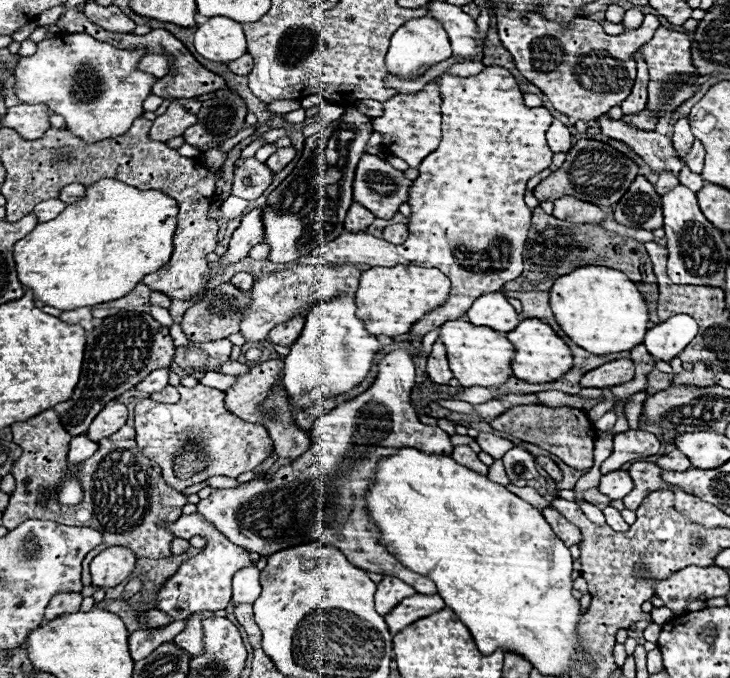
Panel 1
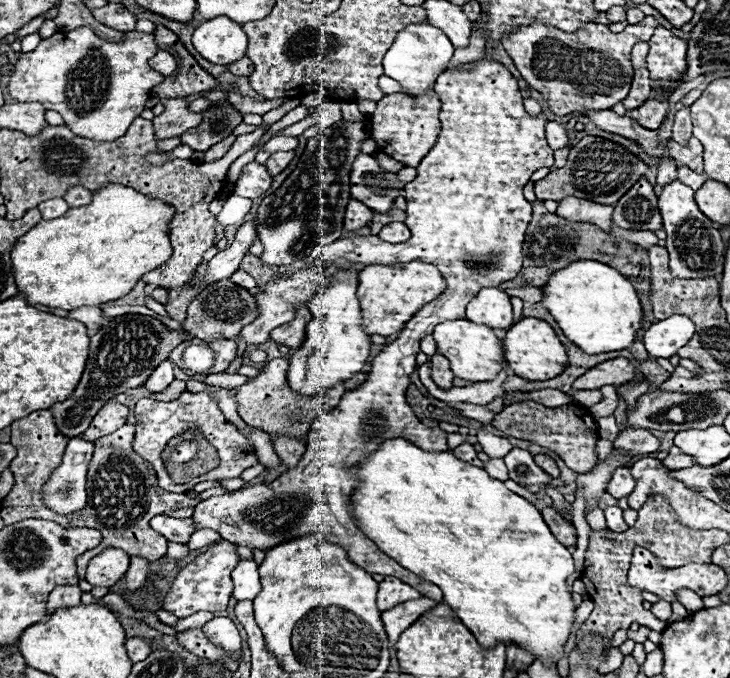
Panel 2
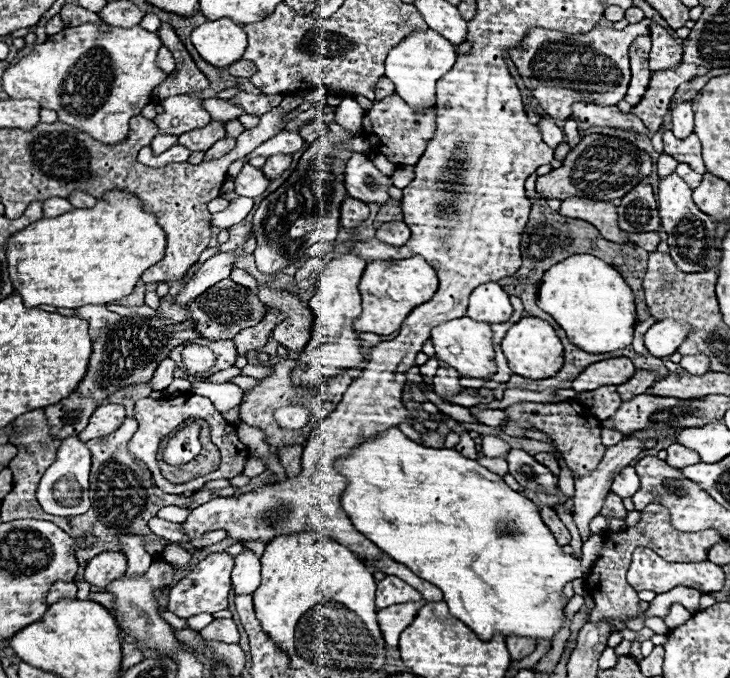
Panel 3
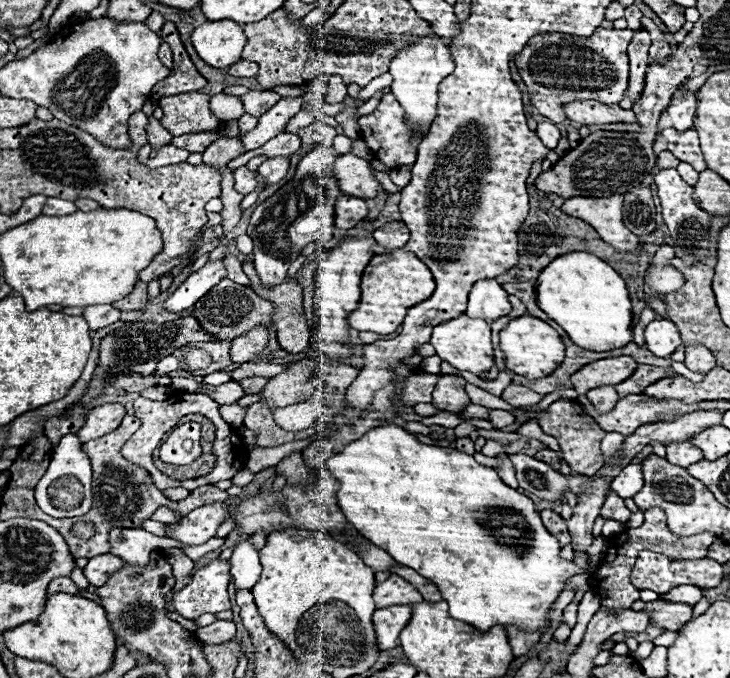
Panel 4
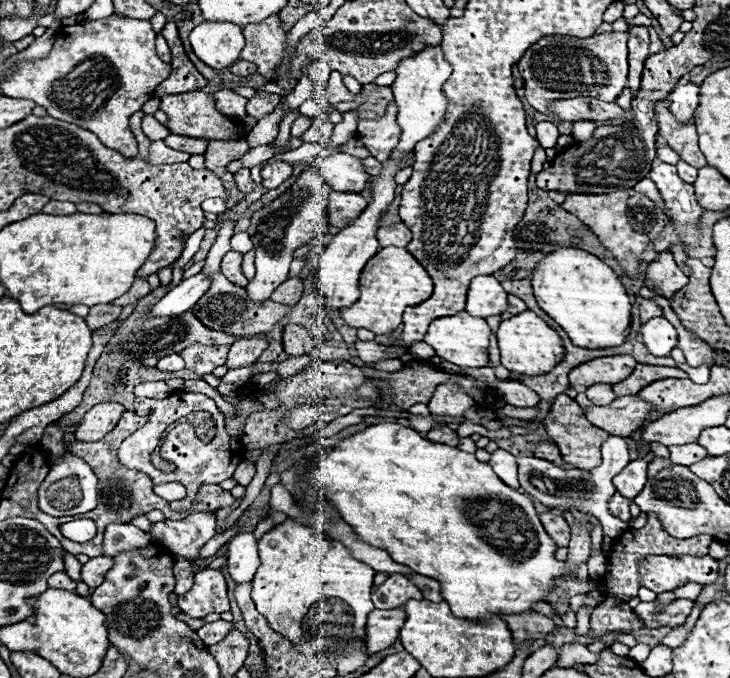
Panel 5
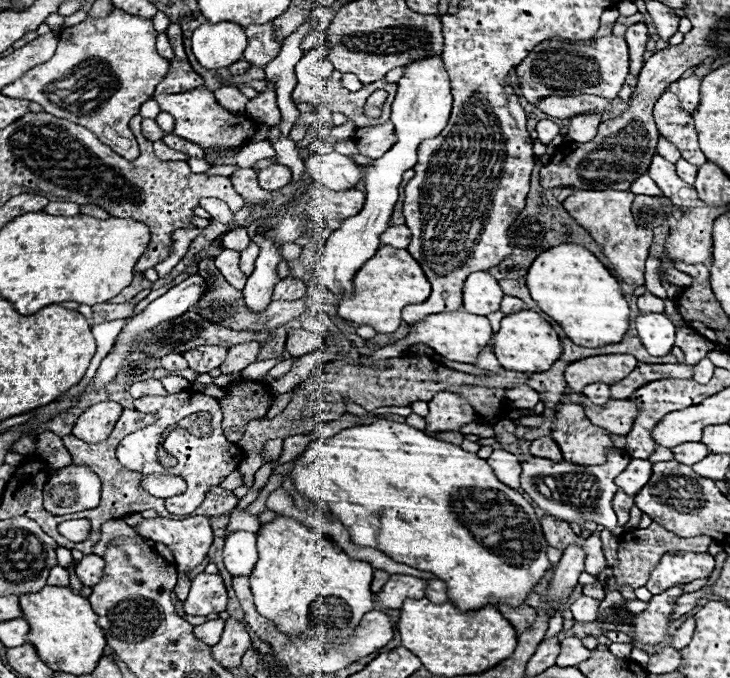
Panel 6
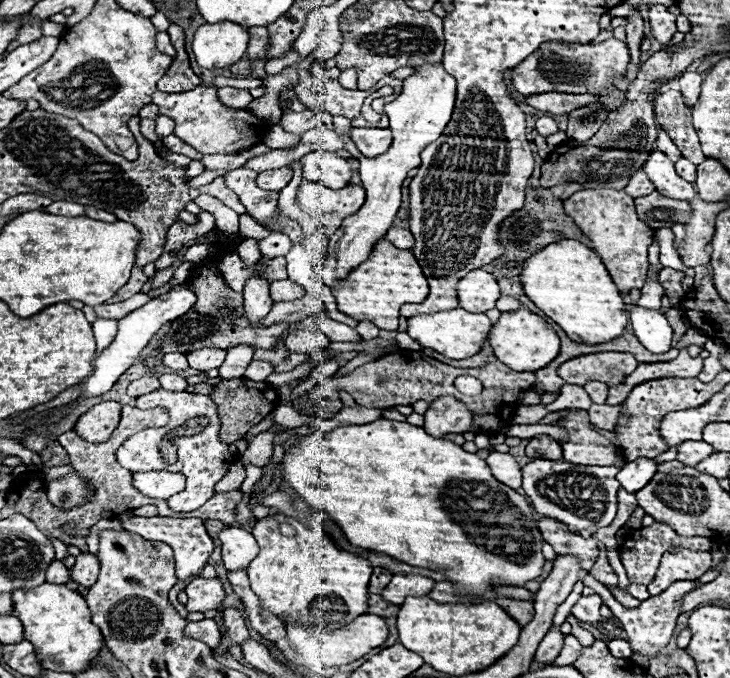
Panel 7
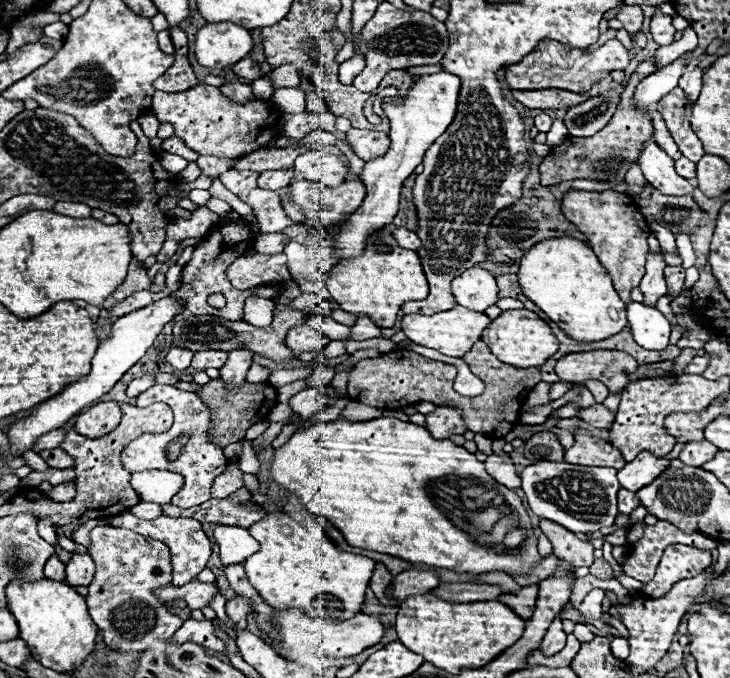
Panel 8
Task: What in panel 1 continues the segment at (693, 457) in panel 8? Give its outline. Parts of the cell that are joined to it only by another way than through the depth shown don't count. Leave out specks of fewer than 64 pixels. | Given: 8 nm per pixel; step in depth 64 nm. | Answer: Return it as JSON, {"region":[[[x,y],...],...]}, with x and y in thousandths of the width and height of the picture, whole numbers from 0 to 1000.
{"region":[[[921,664],[910,673],[904,673],[899,678],[899,684],[907,690],[907,693],[921,693],[921,696],[937,696],[945,690],[945,678],[932,667],[932,664]]]}

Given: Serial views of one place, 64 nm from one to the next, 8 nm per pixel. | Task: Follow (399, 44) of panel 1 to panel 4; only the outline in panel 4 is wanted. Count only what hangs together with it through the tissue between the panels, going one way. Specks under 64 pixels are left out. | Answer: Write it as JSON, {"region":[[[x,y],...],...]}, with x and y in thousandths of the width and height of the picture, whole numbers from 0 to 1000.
{"region":[[[581,53],[567,59],[559,71],[542,77],[534,88],[534,109],[540,115],[537,121],[537,139],[548,147],[551,159],[556,159],[556,177],[564,189],[575,192],[578,183],[589,183],[597,174],[600,159],[600,124],[622,103],[619,77],[614,71],[614,62],[603,53]]]}

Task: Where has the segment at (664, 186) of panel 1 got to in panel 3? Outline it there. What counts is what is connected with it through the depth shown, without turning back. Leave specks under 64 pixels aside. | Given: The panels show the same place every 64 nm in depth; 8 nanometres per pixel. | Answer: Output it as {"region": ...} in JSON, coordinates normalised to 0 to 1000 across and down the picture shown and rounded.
{"region":[[[904,227],[899,245],[901,245],[901,260],[904,260],[904,263],[912,263],[915,257],[923,257],[929,239],[926,239],[921,230],[915,230],[915,227]]]}

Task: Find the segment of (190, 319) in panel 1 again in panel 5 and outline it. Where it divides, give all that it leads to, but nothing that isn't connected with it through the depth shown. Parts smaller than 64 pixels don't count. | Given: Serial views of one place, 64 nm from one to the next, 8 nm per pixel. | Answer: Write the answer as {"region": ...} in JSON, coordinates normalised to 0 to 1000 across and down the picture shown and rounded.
{"region":[[[296,401],[290,425],[268,445],[263,460],[288,487],[301,487],[301,490],[310,490],[318,496],[348,496],[348,493],[370,490],[378,475],[389,472],[389,466],[397,460],[397,451],[386,451],[373,442],[348,445],[340,440],[340,431],[332,422],[318,419],[307,404]]]}

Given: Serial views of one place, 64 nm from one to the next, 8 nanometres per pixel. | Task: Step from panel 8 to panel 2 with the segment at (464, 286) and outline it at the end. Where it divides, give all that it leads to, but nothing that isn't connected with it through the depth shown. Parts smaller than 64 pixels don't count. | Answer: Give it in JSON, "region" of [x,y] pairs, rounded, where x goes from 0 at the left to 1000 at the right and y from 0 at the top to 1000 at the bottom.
{"region":[[[663,425],[663,431],[652,434],[641,448],[638,469],[652,478],[696,487],[704,478],[699,437],[685,425]]]}

